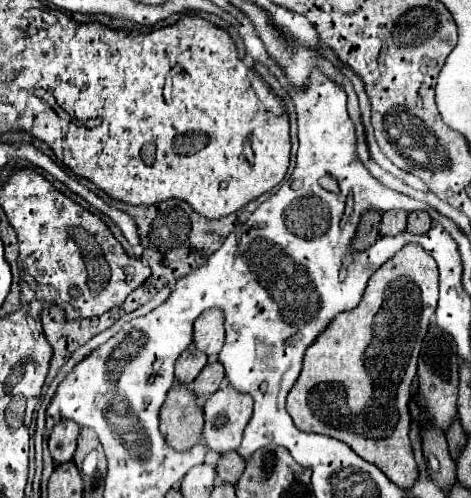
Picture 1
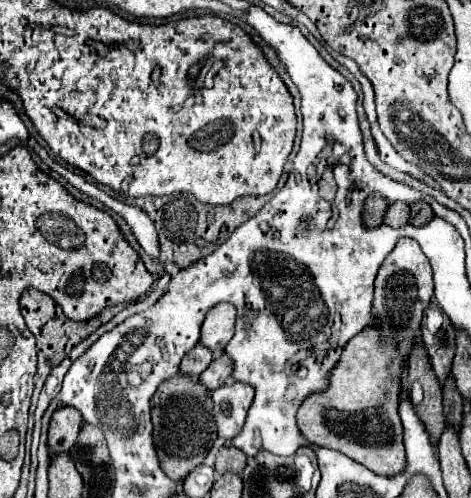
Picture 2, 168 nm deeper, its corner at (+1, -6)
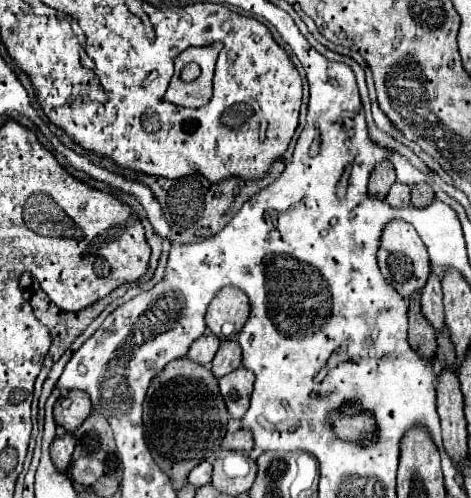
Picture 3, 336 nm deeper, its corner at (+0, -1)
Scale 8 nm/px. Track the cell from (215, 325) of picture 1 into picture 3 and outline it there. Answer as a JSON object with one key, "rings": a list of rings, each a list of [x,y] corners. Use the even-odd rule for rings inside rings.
{"rings":[[[225,286],[211,300],[207,314],[205,314],[205,322],[213,334],[221,336],[221,326],[225,322],[233,322],[237,330],[241,330],[249,314],[251,314],[251,304],[249,304],[247,294],[243,294],[239,288]]]}

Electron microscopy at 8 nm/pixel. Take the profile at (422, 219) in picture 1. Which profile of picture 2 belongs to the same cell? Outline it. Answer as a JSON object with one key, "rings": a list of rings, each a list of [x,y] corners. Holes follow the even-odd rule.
{"rings":[[[420,201],[420,203],[414,203],[412,205],[412,213],[410,213],[410,223],[414,225],[414,227],[424,227],[426,223],[430,223],[430,219],[432,219],[432,209],[430,209],[430,205],[428,203],[424,203],[424,201]]]}

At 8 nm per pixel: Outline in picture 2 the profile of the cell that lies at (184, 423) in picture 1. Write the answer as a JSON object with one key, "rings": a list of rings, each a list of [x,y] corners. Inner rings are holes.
{"rings":[[[174,375],[164,381],[152,397],[152,423],[154,423],[154,445],[164,473],[170,479],[186,477],[194,467],[198,467],[210,445],[216,439],[216,425],[212,419],[212,399],[206,387],[198,379],[186,375]]]}

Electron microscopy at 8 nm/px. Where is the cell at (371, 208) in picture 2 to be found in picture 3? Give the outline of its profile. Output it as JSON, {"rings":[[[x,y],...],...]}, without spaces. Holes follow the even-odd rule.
{"rings":[[[379,162],[373,172],[371,172],[371,180],[369,180],[369,194],[383,200],[391,188],[391,184],[395,182],[395,168],[391,162]]]}

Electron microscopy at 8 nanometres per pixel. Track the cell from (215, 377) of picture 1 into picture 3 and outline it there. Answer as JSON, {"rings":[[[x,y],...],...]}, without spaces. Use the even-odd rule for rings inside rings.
{"rings":[[[227,340],[221,344],[221,348],[217,350],[211,370],[217,378],[237,370],[241,366],[241,346],[235,340]]]}

